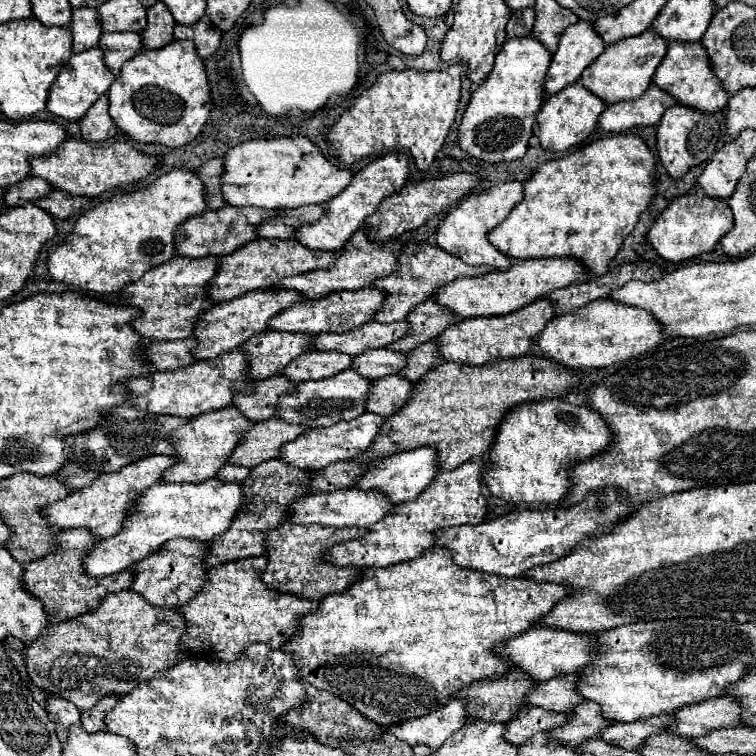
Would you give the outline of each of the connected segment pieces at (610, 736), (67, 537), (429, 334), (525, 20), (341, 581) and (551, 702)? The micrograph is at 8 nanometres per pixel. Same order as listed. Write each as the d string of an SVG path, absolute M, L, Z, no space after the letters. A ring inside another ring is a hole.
M654 715L654 717L644 717L644 719L632 721L632 723L612 723L606 729L602 729L598 733L598 737L612 745L632 751L638 745L642 745L646 737L664 731L670 721L672 721L670 715Z
M88 529L58 531L56 541L58 541L56 551L48 553L46 557L40 557L36 561L30 561L30 565L24 567L24 577L22 577L22 585L28 587L28 593L32 593L36 599L40 599L44 603L44 611L50 617L74 619L76 615L92 611L92 607L96 607L98 601L102 601L102 597L130 587L132 577L134 577L132 571L122 571L122 573L114 573L108 577L88 577L84 573L82 565L80 565L82 557L90 551L90 547L96 541L92 537L92 533L88 533Z
M428 299L428 301L422 301L420 305L416 305L408 313L406 321L410 323L408 337L394 341L386 349L400 349L400 353L408 353L410 349L414 349L420 343L434 341L442 333L444 327L458 323L460 319L456 315L452 315L448 309L444 309L442 305L438 305L438 303L434 305L434 301Z
M534 9L514 11L506 25L506 35L508 37L524 37L524 35L532 33L532 27L534 27Z
M280 523L272 533L268 533L268 541L264 541L266 547L266 559L268 565L260 573L260 579L266 587L298 595L302 599L322 599L330 593L342 593L350 583L360 577L360 571L356 567L336 567L328 565L322 557L324 551L334 547L336 543L350 541L356 537L364 537L368 529L358 527L324 527L324 525L296 525L296 523Z
M568 673L568 675L554 677L550 681L542 681L526 695L526 705L564 713L582 701L582 697L576 695L576 683L578 683L576 673Z

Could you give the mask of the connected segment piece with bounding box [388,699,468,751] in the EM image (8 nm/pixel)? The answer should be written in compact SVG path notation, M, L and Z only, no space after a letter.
M452 699L446 707L434 711L430 715L412 719L412 721L392 725L392 727L388 727L388 731L412 747L426 745L436 751L454 731L458 731L462 727L462 721L468 715L464 707L466 707L464 701Z

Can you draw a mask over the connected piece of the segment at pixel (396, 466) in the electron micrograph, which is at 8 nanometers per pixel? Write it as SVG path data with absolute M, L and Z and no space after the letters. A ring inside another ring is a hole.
M420 447L420 449L390 455L384 461L380 461L378 465L372 465L372 469L368 469L368 473L364 473L364 477L360 477L360 481L356 481L356 487L362 491L370 491L370 489L380 491L380 493L384 493L384 497L390 503L398 505L402 501L416 499L420 495L420 491L434 481L436 473L438 473L436 453L430 447Z

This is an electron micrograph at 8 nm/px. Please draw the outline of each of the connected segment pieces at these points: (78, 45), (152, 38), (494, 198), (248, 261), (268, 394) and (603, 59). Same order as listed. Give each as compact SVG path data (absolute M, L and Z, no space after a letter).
M90 7L74 9L70 31L74 31L72 33L74 53L82 53L82 51L88 51L88 49L96 47L98 45L98 39L102 35L100 21L98 21L98 11L96 9L90 9Z
M162 1L148 7L148 25L142 31L144 49L160 49L160 47L168 45L172 41L174 25L176 25L176 21Z
M508 181L500 185L492 185L486 191L470 193L454 205L448 215L440 221L436 229L436 243L444 251L460 257L466 265L490 265L494 269L508 269L512 267L512 259L502 255L490 241L488 231L498 225L498 219L506 219L516 203L522 201L522 183Z
M252 239L248 245L236 249L234 253L220 257L220 273L212 277L208 293L212 293L212 301L220 303L256 289L270 289L280 279L290 275L306 273L312 269L326 269L328 265L332 265L332 261L336 261L336 253L312 251L296 239Z
M280 375L268 377L260 381L260 385L252 389L252 393L236 393L236 401L232 405L240 407L240 413L244 413L244 417L250 417L250 421L258 423L258 421L274 417L276 401L278 401L276 397L292 387L294 383Z
M652 29L640 35L622 39L614 45L608 45L602 51L602 55L584 69L584 73L580 75L580 83L588 91L592 91L598 99L602 99L606 105L626 101L626 99L638 99L650 87L652 75L660 65L660 61L664 59L666 49L668 49L668 43Z

